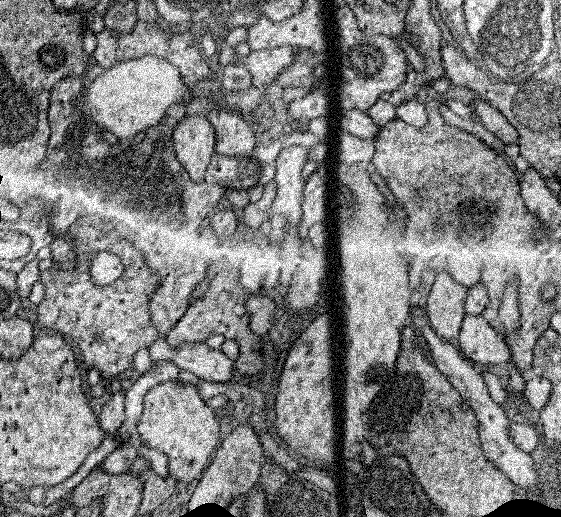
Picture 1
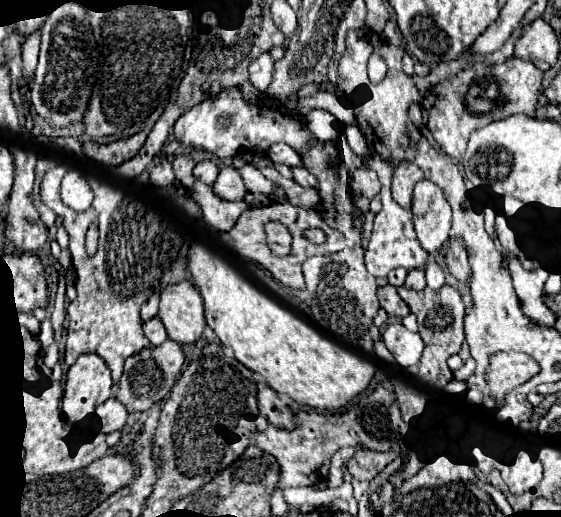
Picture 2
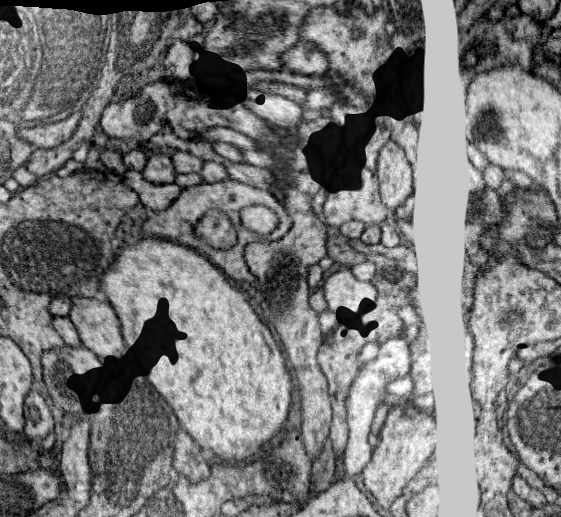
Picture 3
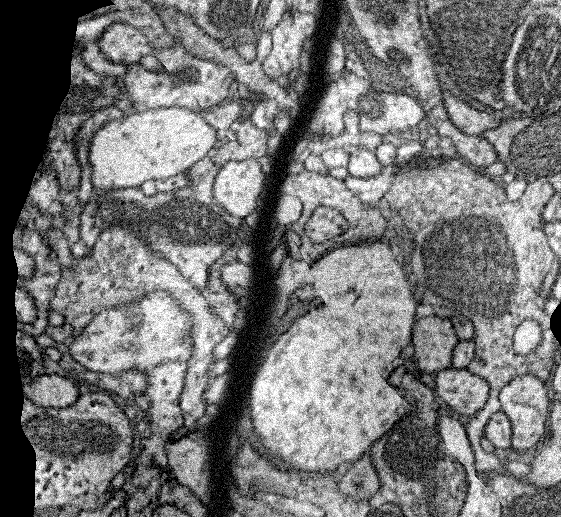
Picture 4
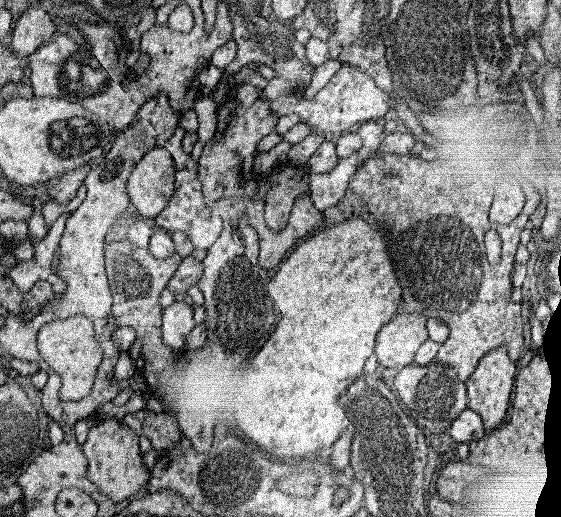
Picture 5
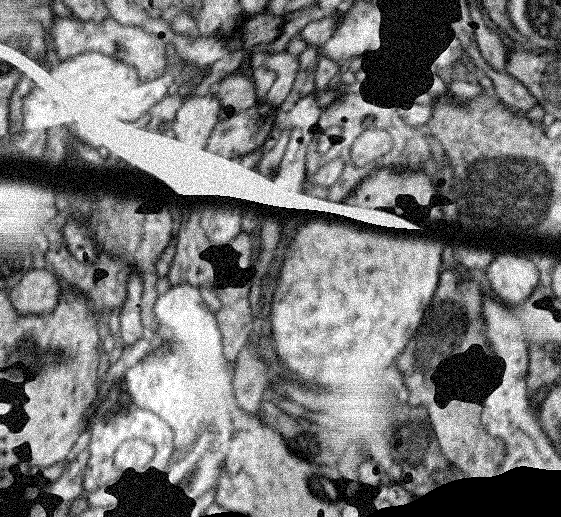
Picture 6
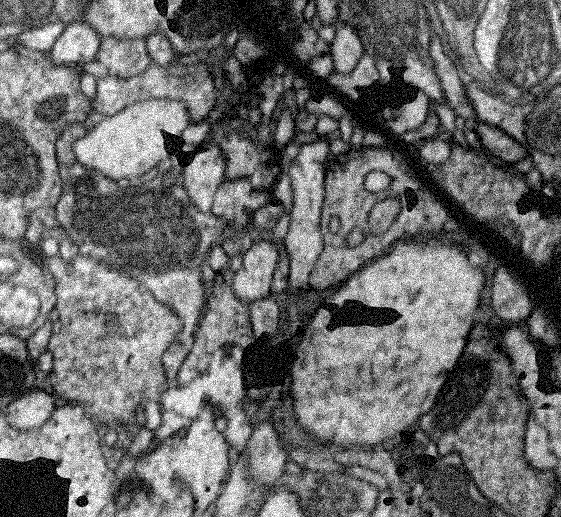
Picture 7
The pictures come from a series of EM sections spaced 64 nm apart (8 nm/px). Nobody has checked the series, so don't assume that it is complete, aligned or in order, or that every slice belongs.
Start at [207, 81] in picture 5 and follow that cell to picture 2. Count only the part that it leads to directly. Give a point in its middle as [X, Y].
[355, 138]

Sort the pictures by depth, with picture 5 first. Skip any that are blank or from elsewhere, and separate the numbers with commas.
5, 2, 3, 4, 6, 7, 1

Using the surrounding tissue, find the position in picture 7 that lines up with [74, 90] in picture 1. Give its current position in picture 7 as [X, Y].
[80, 141]

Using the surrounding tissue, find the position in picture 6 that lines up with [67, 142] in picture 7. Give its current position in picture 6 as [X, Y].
[23, 101]

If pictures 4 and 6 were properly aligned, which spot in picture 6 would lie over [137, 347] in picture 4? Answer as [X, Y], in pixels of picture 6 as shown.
[109, 244]

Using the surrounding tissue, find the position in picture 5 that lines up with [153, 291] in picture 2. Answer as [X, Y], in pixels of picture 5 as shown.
[430, 312]

